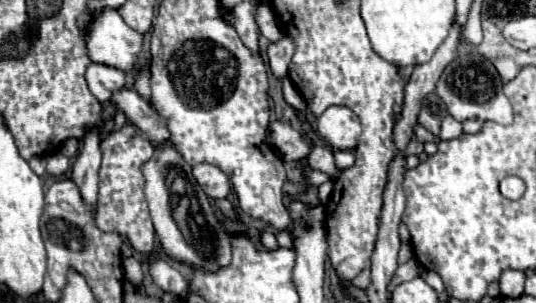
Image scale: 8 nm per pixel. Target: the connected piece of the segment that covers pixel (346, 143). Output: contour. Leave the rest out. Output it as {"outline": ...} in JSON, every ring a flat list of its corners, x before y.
{"outline":[[329,106,317,118,317,132,335,150,353,150,361,136,361,122,347,106]]}

